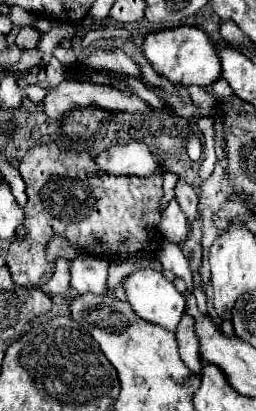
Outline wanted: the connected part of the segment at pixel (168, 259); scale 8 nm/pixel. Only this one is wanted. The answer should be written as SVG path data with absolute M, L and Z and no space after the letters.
M164 242L159 248L157 257L164 270L172 271L177 277L182 278L186 283L187 291L193 291L193 275L189 263L177 244Z

